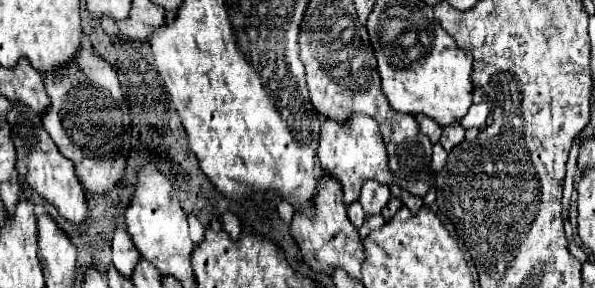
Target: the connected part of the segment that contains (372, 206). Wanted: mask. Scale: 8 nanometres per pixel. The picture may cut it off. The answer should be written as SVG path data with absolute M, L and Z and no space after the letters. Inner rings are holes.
M367 180L361 188L361 206L365 210L367 216L373 216L373 214L381 214L383 206L389 202L389 186L385 184L379 184L375 180Z

